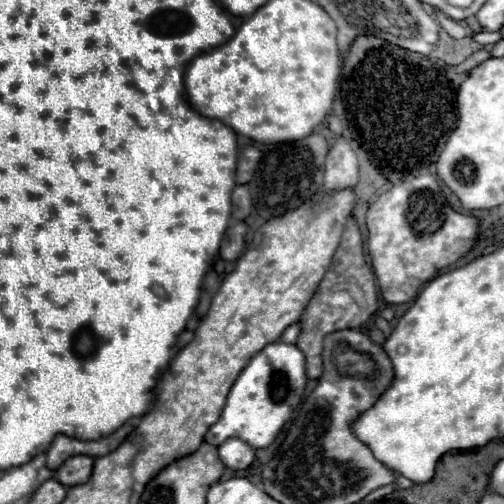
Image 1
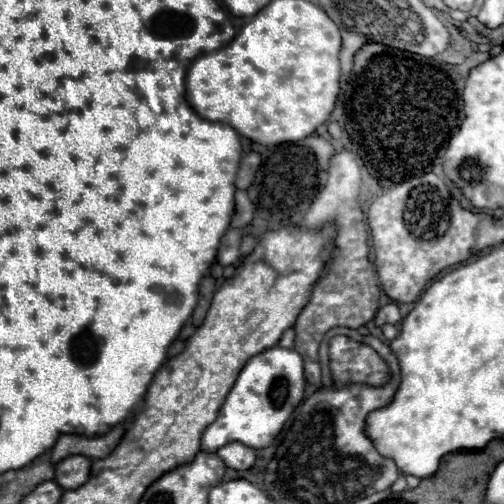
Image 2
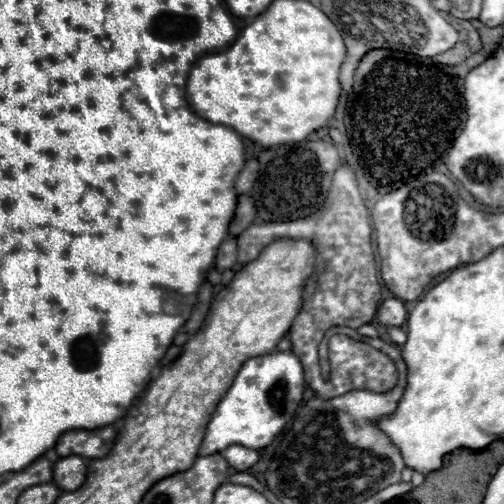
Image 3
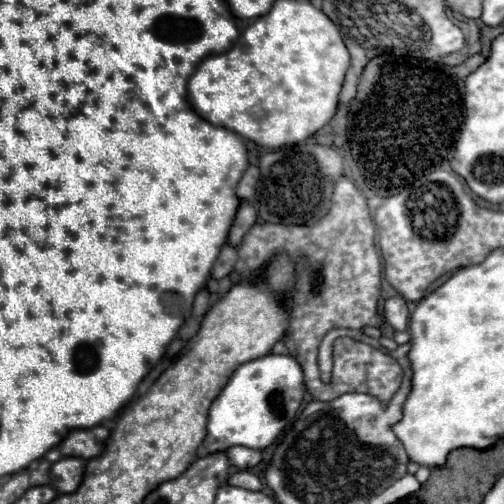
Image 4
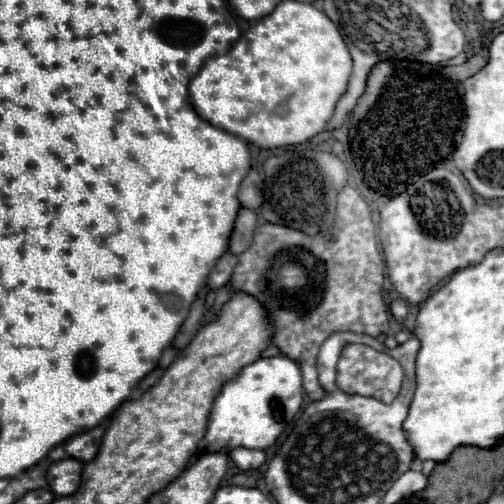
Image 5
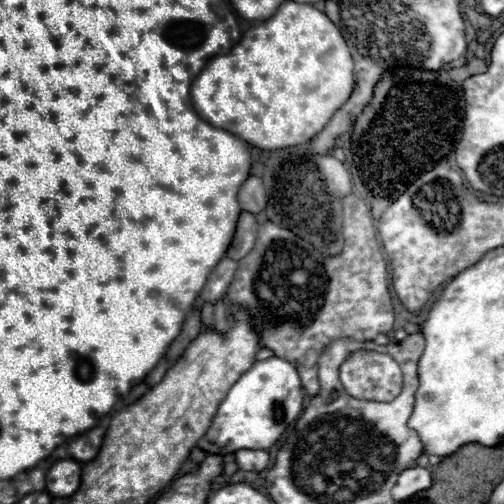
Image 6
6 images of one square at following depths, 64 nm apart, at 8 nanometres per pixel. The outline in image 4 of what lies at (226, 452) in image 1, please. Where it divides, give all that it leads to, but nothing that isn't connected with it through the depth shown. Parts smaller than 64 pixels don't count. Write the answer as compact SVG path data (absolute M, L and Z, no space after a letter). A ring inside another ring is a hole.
M244 446L228 448L226 456L238 470L250 470L262 460L262 454L258 450L250 450L250 448L244 448Z

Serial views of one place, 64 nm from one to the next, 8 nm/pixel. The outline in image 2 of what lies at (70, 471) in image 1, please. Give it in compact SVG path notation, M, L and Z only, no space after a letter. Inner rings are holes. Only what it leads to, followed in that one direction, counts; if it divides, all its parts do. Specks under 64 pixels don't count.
M68 456L68 458L64 458L62 462L56 464L56 476L54 476L54 480L64 490L78 488L80 484L84 484L88 480L90 464L92 462L86 456Z

